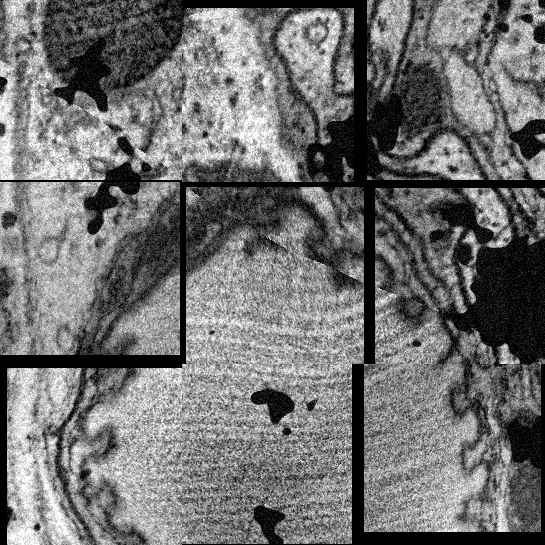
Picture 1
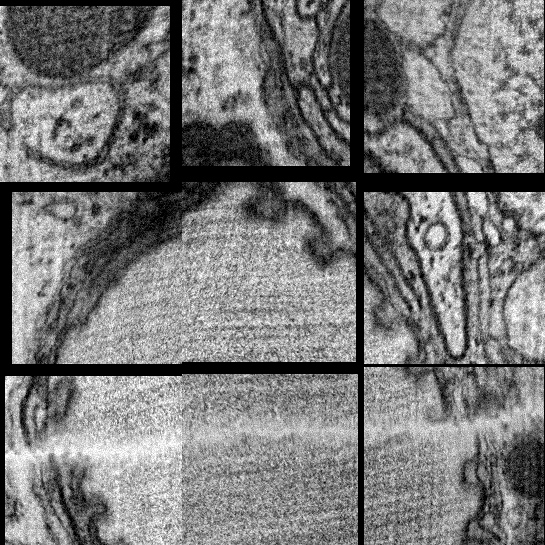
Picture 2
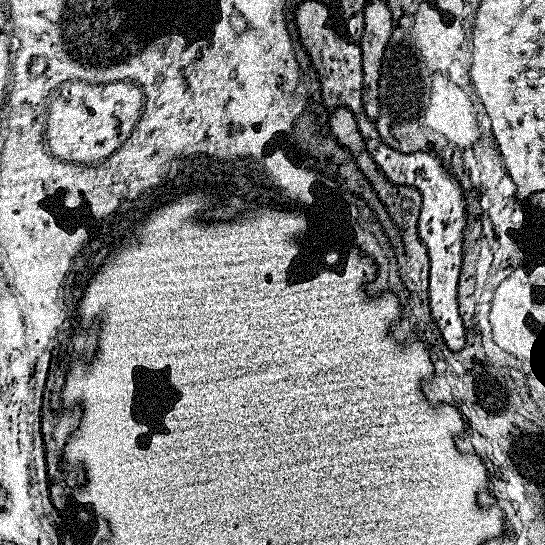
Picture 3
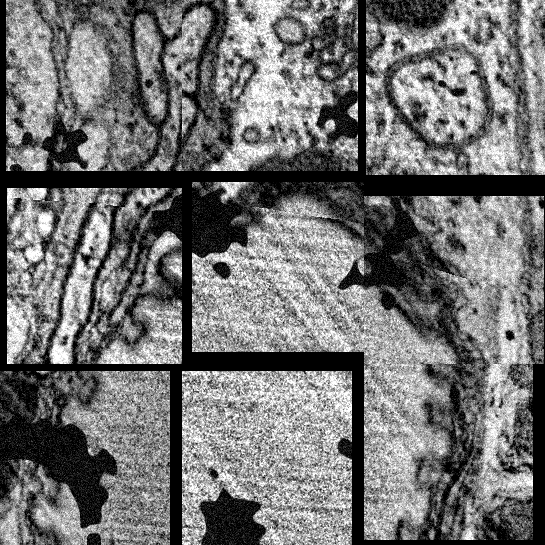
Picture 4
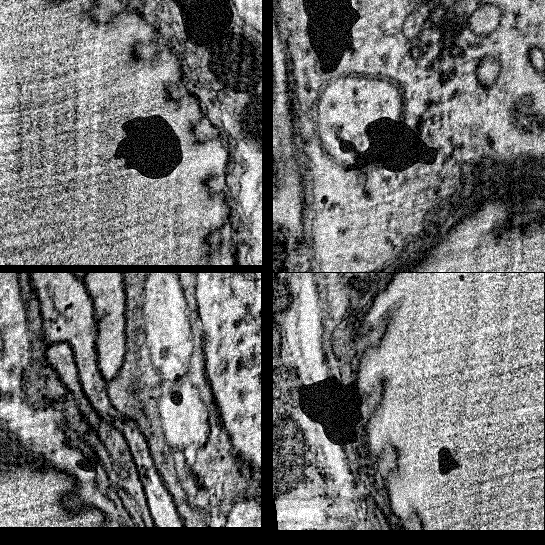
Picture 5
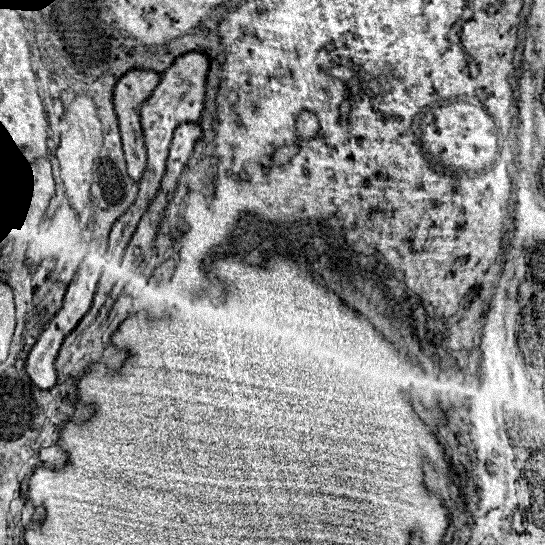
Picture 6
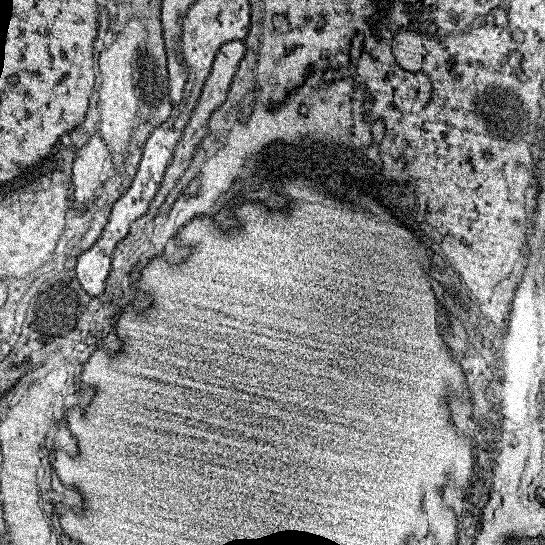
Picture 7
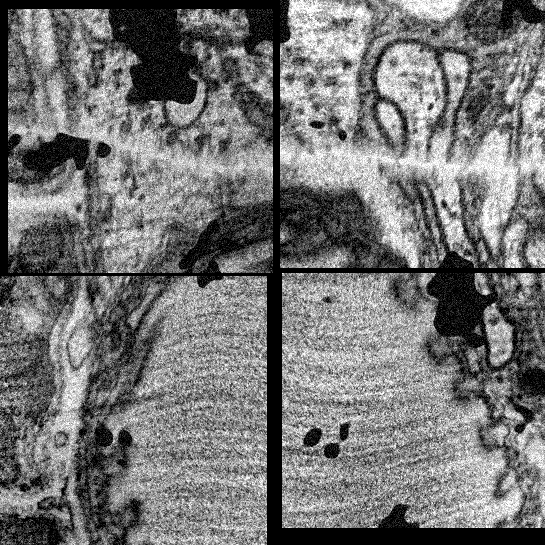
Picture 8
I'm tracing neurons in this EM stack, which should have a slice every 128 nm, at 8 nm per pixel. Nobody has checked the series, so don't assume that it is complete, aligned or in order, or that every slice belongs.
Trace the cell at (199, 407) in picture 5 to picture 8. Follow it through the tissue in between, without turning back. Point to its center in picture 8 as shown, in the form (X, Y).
(515, 235)

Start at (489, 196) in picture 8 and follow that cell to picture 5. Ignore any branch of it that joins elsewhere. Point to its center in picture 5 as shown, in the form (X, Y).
(169, 330)

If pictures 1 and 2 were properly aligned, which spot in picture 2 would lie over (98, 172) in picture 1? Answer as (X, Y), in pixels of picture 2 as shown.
(28, 155)

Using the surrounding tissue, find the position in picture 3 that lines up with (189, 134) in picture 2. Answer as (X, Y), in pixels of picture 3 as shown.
(186, 159)

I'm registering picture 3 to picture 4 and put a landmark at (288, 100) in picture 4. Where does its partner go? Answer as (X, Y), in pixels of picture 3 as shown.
(239, 107)

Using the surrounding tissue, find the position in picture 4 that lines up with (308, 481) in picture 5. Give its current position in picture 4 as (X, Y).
(513, 451)

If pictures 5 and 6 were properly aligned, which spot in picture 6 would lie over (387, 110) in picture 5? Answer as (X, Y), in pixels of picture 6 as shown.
(425, 135)

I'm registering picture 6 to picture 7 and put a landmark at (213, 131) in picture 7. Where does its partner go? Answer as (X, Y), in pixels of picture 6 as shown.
(167, 220)

